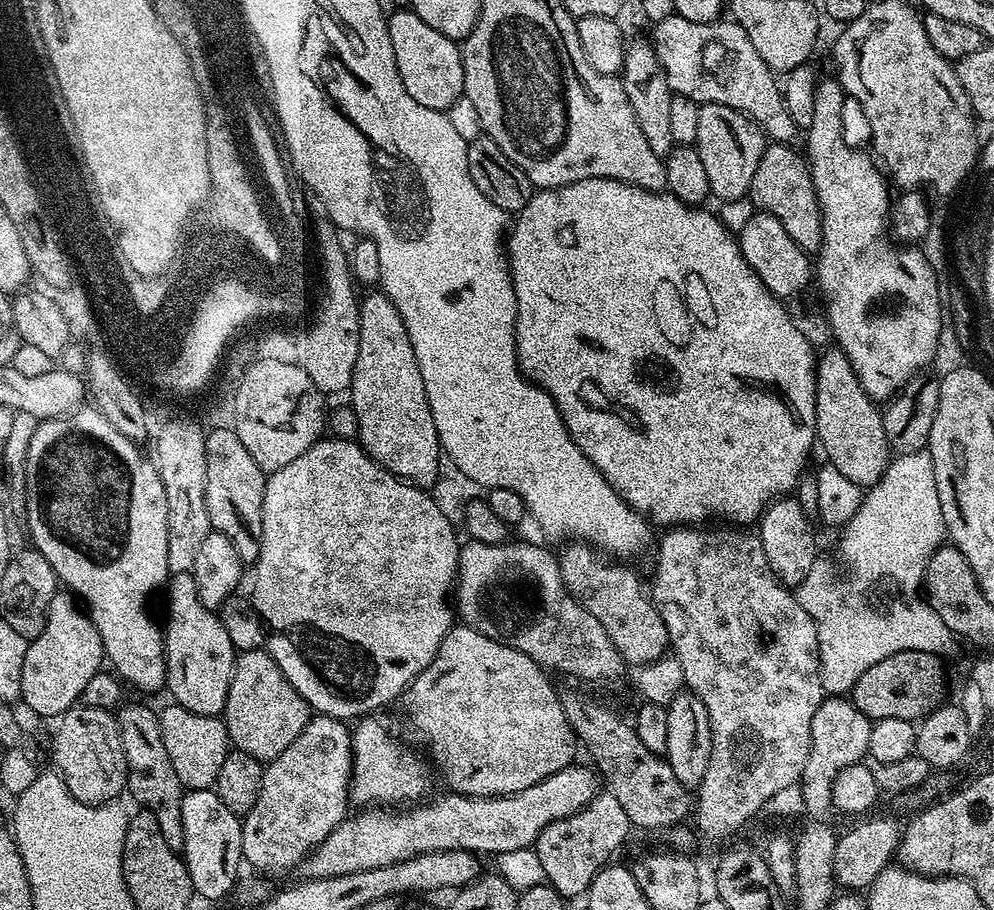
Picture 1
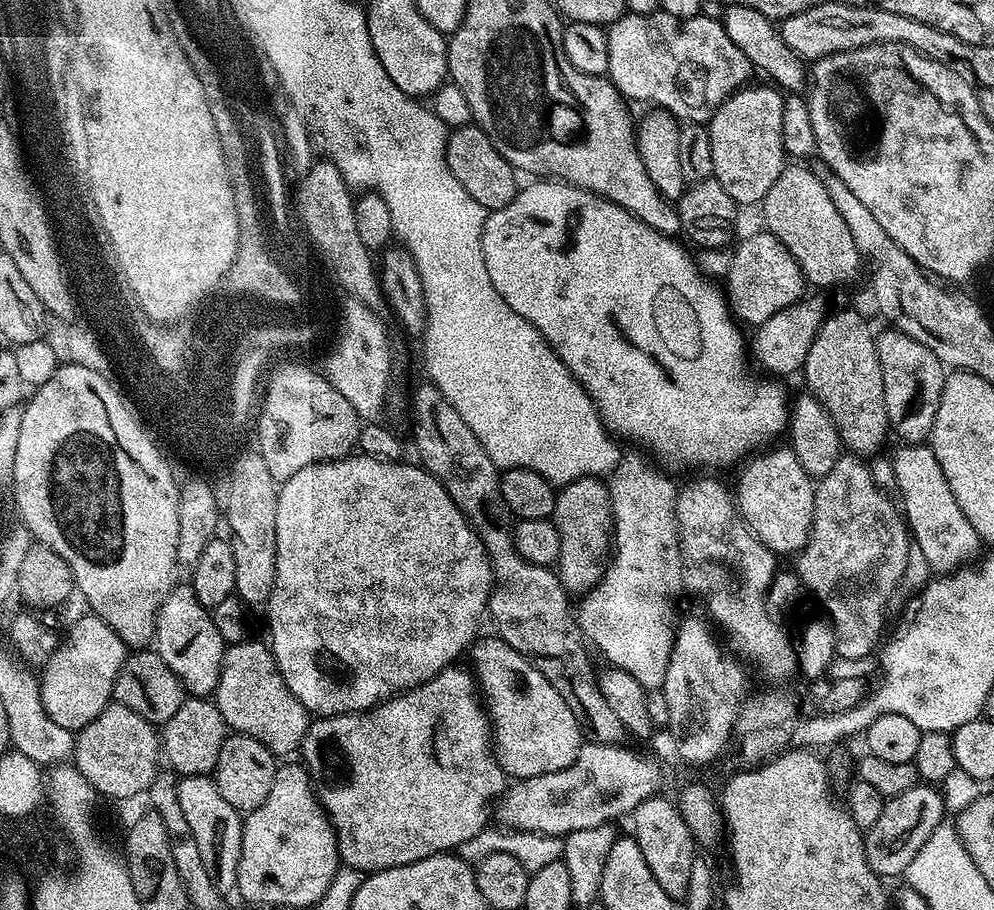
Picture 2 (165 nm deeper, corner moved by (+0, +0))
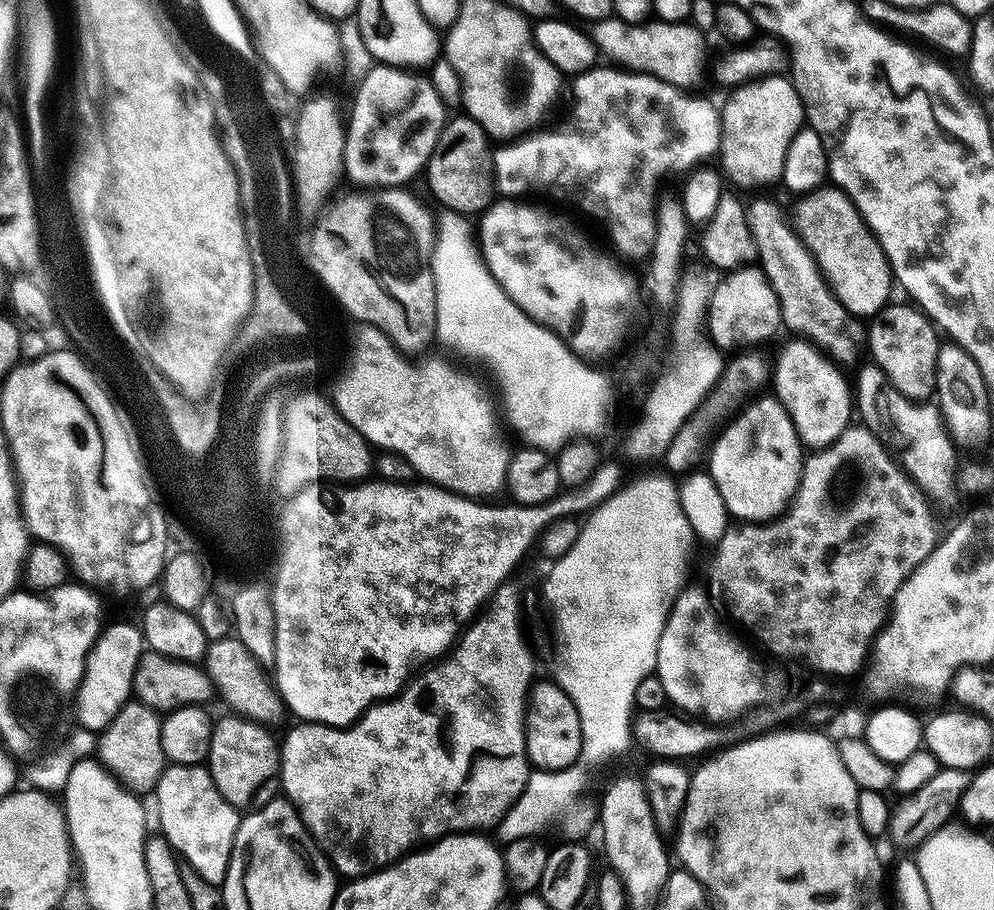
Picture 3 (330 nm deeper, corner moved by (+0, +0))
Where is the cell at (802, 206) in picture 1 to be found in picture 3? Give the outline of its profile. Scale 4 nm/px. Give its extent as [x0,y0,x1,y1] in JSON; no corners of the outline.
[794,186,894,317]

